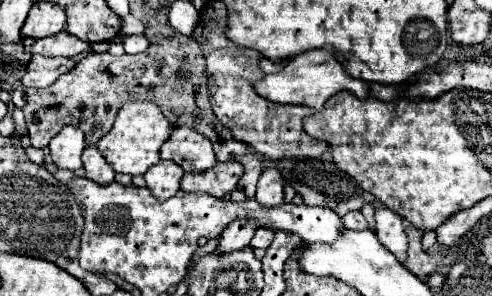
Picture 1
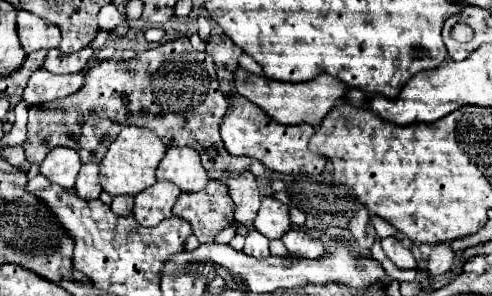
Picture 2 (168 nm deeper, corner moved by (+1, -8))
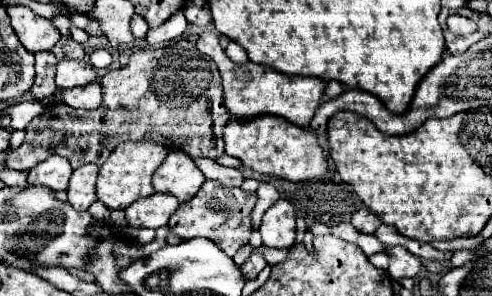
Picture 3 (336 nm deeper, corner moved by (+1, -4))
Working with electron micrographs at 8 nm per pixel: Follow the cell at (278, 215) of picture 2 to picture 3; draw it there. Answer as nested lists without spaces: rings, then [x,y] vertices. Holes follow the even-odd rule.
[[[278,200],[262,218],[260,234],[264,246],[270,248],[292,248],[296,238],[296,216],[294,206],[288,200]]]

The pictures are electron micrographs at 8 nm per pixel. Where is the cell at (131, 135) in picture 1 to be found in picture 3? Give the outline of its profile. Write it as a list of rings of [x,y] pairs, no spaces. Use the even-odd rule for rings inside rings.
[[[122,142],[118,148],[110,154],[110,158],[100,166],[98,182],[96,182],[96,196],[108,210],[124,210],[132,202],[152,196],[152,174],[158,170],[158,166],[168,156],[168,150],[160,144],[150,142]]]

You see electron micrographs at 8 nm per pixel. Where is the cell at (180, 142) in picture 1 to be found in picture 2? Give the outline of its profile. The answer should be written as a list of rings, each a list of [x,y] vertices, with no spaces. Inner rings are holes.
[[[188,146],[168,148],[166,156],[158,164],[156,178],[170,180],[184,192],[198,192],[210,182],[206,170],[202,168],[200,154]]]

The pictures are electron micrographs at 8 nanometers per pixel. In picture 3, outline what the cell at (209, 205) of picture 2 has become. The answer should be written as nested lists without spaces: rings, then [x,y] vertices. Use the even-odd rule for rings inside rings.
[[[206,180],[192,200],[178,206],[178,210],[170,218],[168,226],[170,226],[172,234],[178,236],[180,240],[190,240],[196,236],[208,238],[232,258],[238,252],[238,248],[242,248],[250,242],[250,230],[254,228],[250,214],[254,210],[254,204],[256,204],[254,192],[244,192],[240,188],[222,186],[218,182]]]

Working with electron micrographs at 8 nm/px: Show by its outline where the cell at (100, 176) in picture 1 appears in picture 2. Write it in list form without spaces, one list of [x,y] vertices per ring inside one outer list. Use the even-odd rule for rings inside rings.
[[[82,164],[80,172],[78,172],[78,180],[76,180],[76,194],[84,200],[92,200],[98,198],[102,192],[102,186],[98,182],[98,164]]]

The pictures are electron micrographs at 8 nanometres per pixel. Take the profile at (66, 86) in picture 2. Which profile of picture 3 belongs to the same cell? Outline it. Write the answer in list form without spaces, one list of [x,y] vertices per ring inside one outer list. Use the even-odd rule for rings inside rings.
[[[98,82],[86,84],[82,88],[72,88],[68,92],[56,92],[56,96],[64,98],[64,102],[70,108],[84,108],[84,110],[96,110],[102,104],[102,88]]]

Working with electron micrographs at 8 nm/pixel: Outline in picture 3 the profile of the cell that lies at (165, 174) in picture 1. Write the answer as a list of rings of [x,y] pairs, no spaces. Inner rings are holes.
[[[152,194],[146,200],[138,200],[138,204],[132,204],[130,208],[126,208],[126,222],[134,228],[156,230],[168,224],[176,208],[178,208],[178,200],[174,200],[172,196]]]

